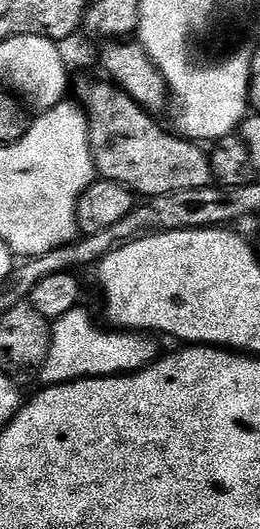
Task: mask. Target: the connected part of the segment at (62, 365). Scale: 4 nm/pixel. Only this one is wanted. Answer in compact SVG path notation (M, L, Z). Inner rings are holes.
M85 308L67 312L67 316L59 316L52 323L52 328L51 348L47 352L47 360L39 375L40 381L43 380L42 383L45 386L57 386L61 382L78 382L80 378L108 378L110 374L135 374L138 370L144 370L149 363L156 362L162 353L160 344L156 342L158 339L148 333L100 330Z

